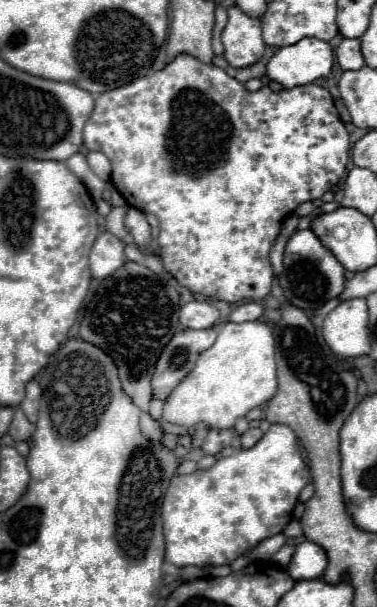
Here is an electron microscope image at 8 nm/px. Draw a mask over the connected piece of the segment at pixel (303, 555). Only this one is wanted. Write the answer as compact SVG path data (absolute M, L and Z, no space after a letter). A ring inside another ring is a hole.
M312 542L298 544L292 562L288 566L288 574L294 580L316 580L324 576L324 570L328 566L326 552Z

